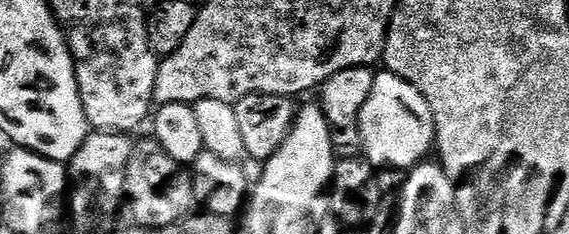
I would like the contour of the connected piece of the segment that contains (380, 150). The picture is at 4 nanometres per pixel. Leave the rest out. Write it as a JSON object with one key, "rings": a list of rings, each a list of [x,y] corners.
{"rings":[[[379,71],[372,82],[372,94],[368,94],[364,110],[360,110],[360,138],[365,159],[379,170],[409,170],[423,163],[435,147],[434,119],[424,94],[420,94],[416,86],[404,82],[404,78]]]}

